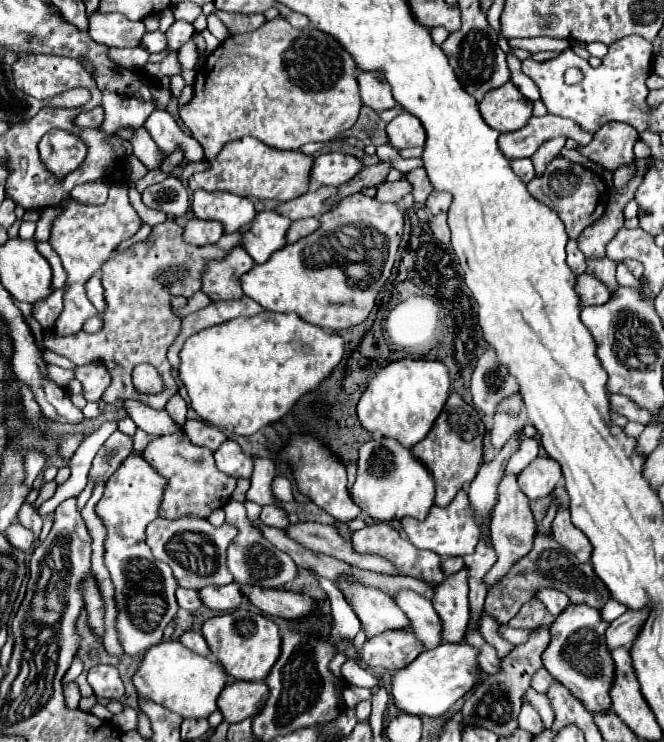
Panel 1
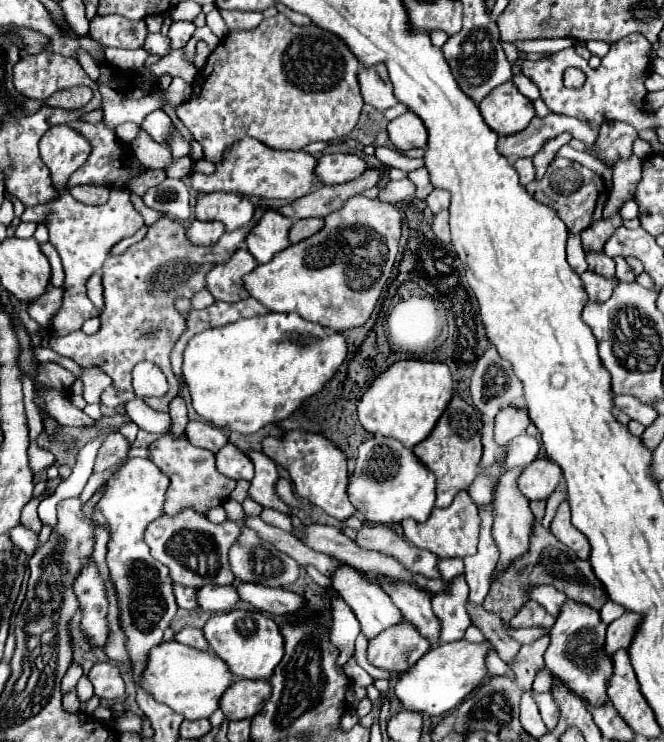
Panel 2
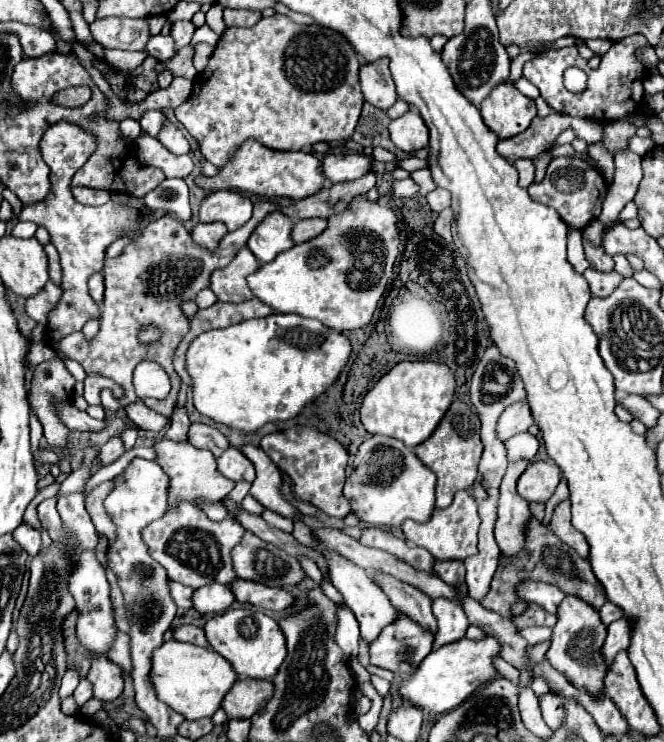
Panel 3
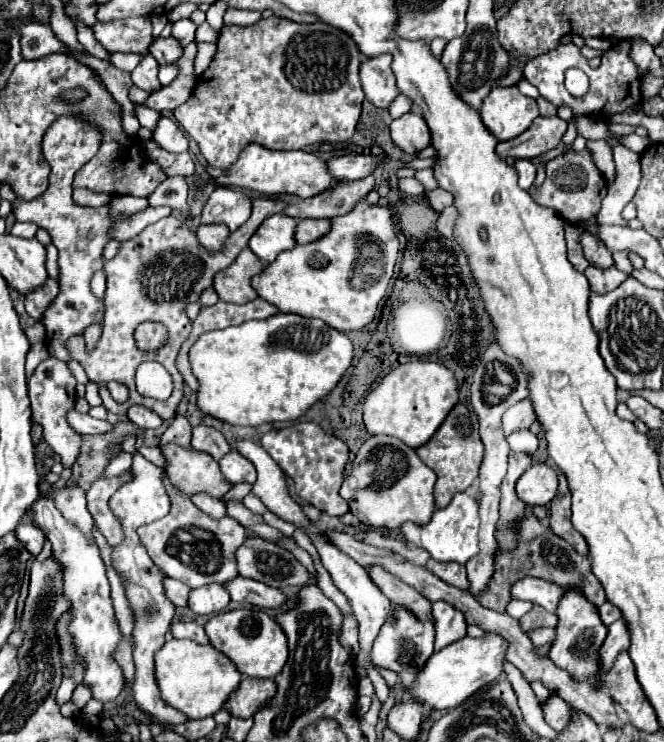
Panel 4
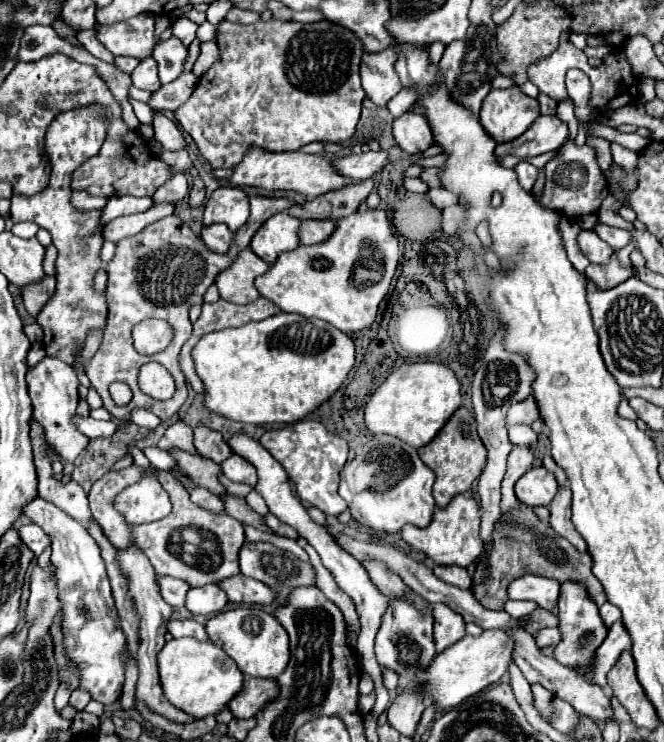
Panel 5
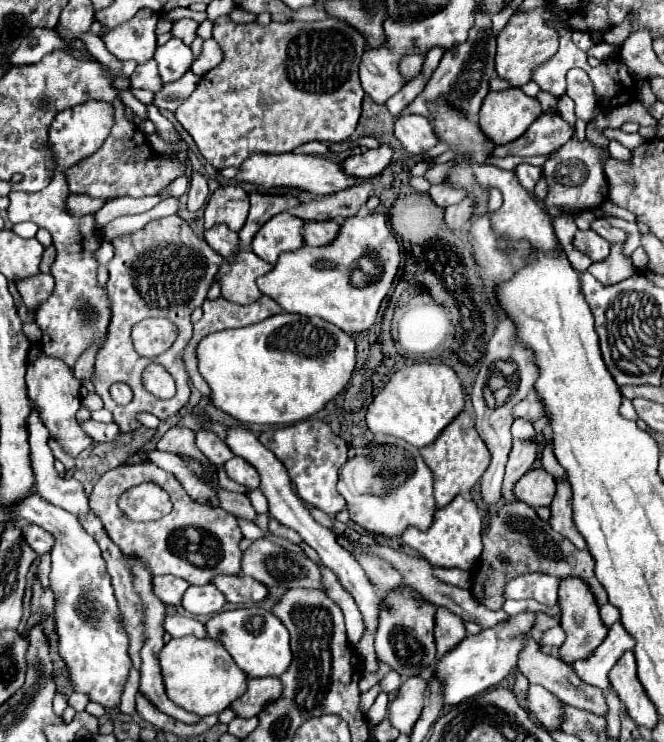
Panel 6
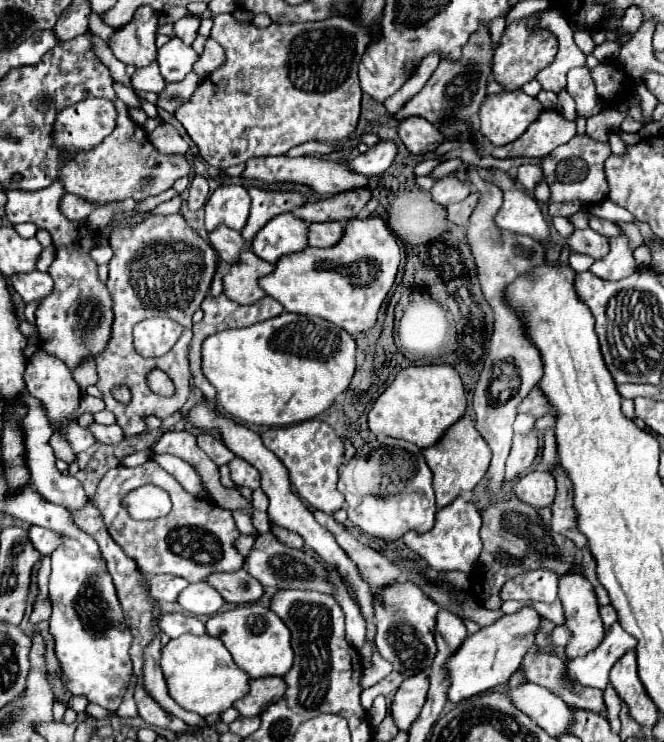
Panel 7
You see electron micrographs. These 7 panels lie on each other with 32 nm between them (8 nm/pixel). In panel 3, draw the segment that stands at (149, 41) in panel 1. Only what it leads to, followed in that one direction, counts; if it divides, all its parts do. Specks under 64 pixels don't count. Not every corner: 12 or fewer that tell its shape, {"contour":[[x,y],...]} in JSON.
{"contour":[[152,36],[146,52],[156,60],[174,58],[176,44],[170,36]]}

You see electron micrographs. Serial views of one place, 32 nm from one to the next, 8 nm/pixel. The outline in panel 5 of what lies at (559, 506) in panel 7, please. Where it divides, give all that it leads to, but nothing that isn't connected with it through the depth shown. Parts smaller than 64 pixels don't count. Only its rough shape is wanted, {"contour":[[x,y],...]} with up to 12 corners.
{"contour":[[558,488],[550,526],[580,552],[586,542],[570,520],[570,488]]}

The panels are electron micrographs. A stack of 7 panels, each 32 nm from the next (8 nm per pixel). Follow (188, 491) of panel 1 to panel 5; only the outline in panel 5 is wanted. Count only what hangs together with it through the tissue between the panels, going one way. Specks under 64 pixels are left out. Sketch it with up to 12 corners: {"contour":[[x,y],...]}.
{"contour":[[172,450],[178,468],[216,496],[226,492],[218,482],[218,464],[204,456]]}

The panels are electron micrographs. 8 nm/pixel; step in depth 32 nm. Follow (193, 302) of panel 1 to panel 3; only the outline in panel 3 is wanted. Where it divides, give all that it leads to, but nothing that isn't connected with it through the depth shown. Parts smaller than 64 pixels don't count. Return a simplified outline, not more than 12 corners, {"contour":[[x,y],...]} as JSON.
{"contour":[[210,288],[201,290],[195,298],[199,309],[212,306],[217,297]]}

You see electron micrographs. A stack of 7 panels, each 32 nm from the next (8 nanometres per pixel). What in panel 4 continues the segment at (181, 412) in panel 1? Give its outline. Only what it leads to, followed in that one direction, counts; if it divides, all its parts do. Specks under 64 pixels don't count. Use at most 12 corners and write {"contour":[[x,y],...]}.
{"contour":[[176,416],[162,434],[160,444],[190,448],[192,426],[184,416]]}

